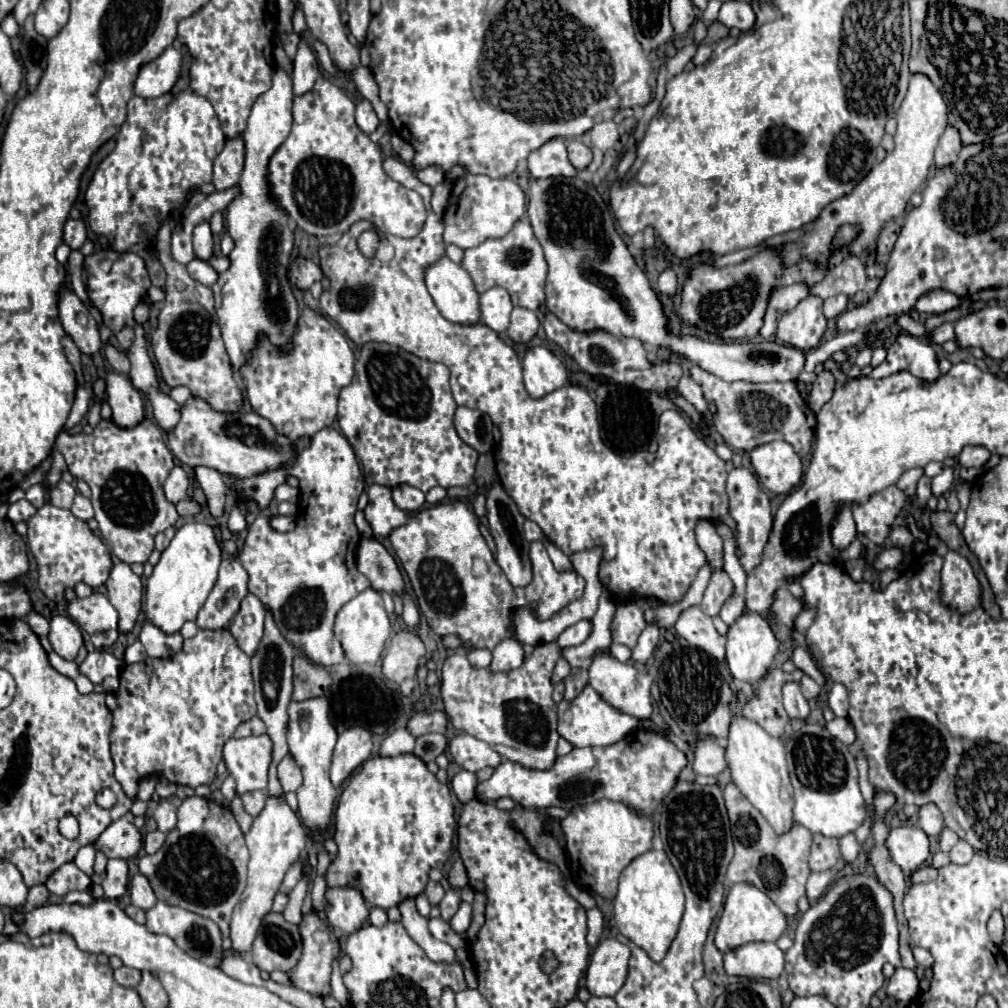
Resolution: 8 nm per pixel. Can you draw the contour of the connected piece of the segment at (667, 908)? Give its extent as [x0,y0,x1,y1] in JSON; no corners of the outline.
[614,851,684,961]

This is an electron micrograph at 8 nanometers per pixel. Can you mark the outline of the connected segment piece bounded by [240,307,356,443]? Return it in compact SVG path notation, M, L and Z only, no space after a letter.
M304 307L300 311L298 331L294 335L294 351L284 355L266 339L260 339L260 345L248 355L240 375L246 383L252 409L272 421L278 433L284 433L298 443L298 439L312 437L320 429L332 425L340 389L354 377L354 361L354 353L342 329Z

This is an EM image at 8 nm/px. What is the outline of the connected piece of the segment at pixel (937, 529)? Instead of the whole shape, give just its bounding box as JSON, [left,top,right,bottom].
[930,511,986,583]

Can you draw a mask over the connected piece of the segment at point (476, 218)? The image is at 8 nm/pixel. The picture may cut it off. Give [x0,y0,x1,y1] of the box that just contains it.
[444,175,526,249]

